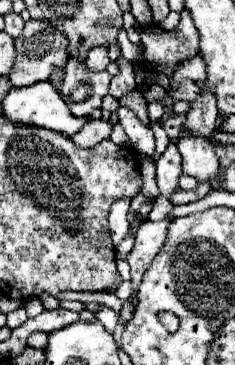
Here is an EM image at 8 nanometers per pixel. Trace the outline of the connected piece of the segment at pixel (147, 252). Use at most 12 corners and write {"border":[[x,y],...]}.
{"border":[[144,220],[128,254],[130,302],[164,244],[168,220]]}

